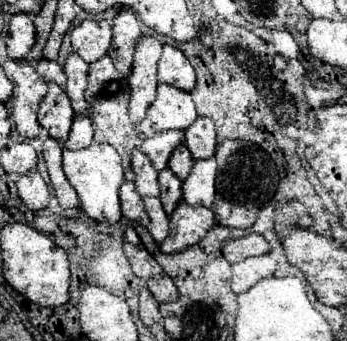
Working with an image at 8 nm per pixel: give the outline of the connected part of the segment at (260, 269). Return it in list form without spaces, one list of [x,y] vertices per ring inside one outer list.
[[[270,254],[246,258],[242,262],[232,264],[232,276],[230,276],[230,288],[234,294],[246,292],[252,284],[256,284],[262,278],[268,278],[274,274],[274,260]]]

